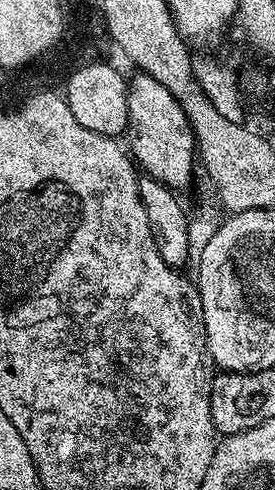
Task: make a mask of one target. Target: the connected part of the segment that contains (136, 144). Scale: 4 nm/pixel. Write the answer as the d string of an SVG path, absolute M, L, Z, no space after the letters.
M141 73L135 76L128 83L126 131L130 135L129 154L149 178L160 181L166 187L186 187L194 179L194 161L196 165L194 131L188 117L180 101L176 101L176 97L172 97L172 93L168 93L168 89L156 81L156 77Z

